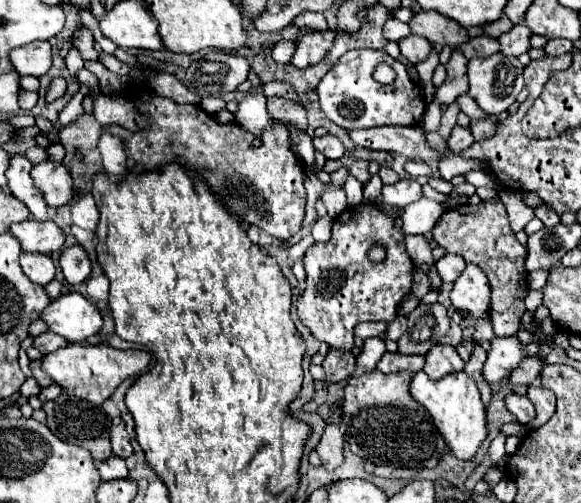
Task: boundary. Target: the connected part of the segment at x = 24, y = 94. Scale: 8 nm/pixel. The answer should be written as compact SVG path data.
M20 91L20 99L18 99L18 105L22 111L28 111L36 105L38 101L38 93L32 93L32 91Z

